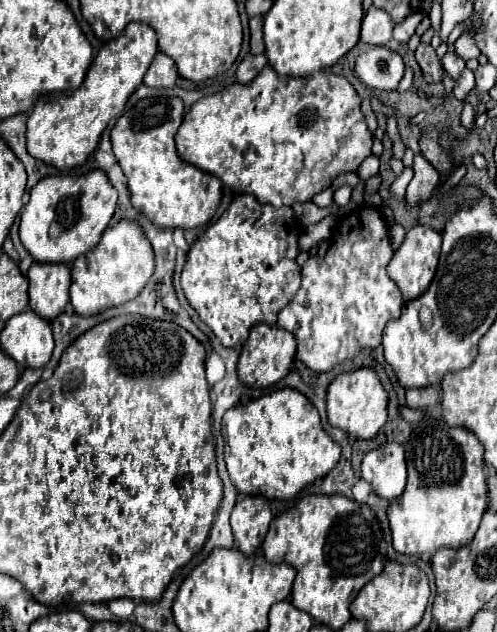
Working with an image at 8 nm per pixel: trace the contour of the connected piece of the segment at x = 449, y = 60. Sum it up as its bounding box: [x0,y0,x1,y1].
[443,49,465,79]

